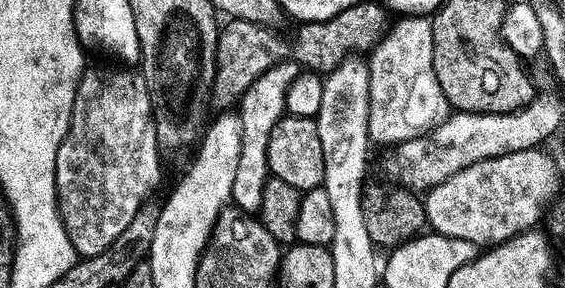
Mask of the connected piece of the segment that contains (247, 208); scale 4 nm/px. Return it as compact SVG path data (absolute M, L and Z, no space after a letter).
M289 80L282 83L261 82L251 87L240 100L240 116L242 119L242 154L240 165L236 167L236 183L234 184L233 204L243 214L254 215L262 205L267 181L272 177L268 163L268 143L274 128L287 116L286 96L289 93Z

